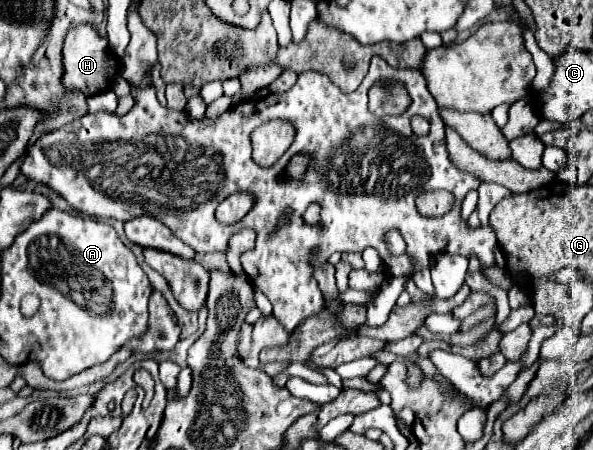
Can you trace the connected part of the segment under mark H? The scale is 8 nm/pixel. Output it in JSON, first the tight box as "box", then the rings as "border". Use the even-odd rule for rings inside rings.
{"box":[62,23,120,97],"border":[[[92,23],[72,25],[68,29],[62,47],[62,65],[64,65],[62,85],[66,89],[80,91],[84,97],[92,97],[98,91],[102,93],[110,89],[110,81],[114,77],[114,65],[116,65],[116,73],[120,73],[120,59],[110,51],[108,37],[100,37]]]}

